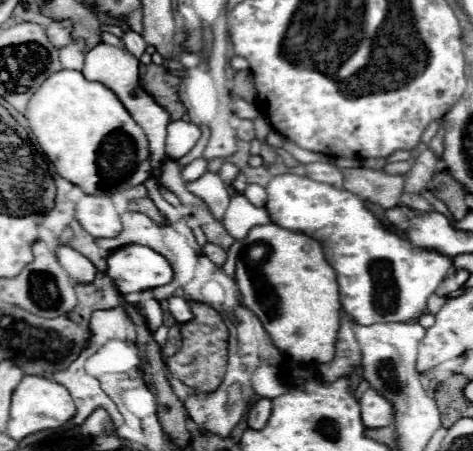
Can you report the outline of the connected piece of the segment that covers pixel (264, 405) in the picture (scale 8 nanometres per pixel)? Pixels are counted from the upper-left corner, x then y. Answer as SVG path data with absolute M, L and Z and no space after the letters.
M261 398L261 400L257 400L257 404L249 410L249 418L247 418L247 422L249 422L251 428L261 430L261 428L267 424L269 414L271 414L271 400Z

